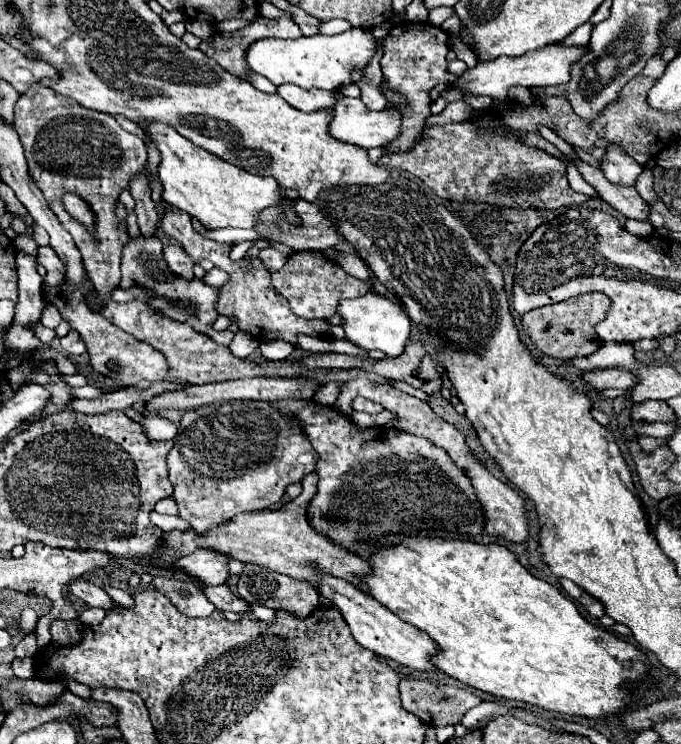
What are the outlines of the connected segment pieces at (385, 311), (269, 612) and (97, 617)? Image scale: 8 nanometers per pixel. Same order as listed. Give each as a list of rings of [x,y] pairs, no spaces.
[[[365,293],[355,299],[341,299],[337,307],[337,315],[343,319],[343,329],[347,339],[365,347],[365,349],[379,349],[389,357],[397,357],[403,353],[403,347],[411,333],[411,323],[407,313],[391,299],[385,299],[375,293]]]
[[[253,605],[253,613],[259,621],[265,621],[265,623],[275,623],[277,621],[277,613],[273,609],[267,609],[267,607],[259,607],[259,605]]]
[[[89,608],[79,617],[79,620],[85,625],[95,626],[100,624],[105,616],[105,610],[101,608]]]

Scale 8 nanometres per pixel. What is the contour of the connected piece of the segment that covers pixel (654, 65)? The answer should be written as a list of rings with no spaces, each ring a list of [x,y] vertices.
[[[653,57],[653,59],[645,65],[643,75],[651,77],[651,79],[659,79],[659,77],[663,75],[663,71],[665,71],[665,63],[661,61],[661,57]]]

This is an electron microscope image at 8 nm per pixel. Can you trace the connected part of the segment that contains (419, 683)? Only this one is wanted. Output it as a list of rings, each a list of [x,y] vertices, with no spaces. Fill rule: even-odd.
[[[401,677],[399,691],[401,691],[403,709],[413,713],[413,715],[417,715],[423,723],[427,723],[431,727],[459,725],[461,717],[469,709],[473,709],[475,705],[479,705],[483,701],[481,697],[477,697],[475,693],[471,693],[467,689],[459,689],[459,687],[445,685],[445,683],[433,683],[429,679],[417,679],[417,677]]]

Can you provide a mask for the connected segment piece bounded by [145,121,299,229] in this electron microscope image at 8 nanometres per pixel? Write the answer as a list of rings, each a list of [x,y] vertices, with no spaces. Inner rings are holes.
[[[151,121],[145,129],[147,135],[155,141],[161,151],[159,163],[159,179],[163,183],[163,201],[189,213],[193,219],[199,219],[207,229],[225,229],[225,227],[241,227],[241,229],[257,229],[259,227],[259,211],[267,207],[281,205],[281,219],[299,225],[299,217],[293,211],[293,201],[281,193],[279,183],[271,175],[251,175],[217,155],[193,145],[189,139],[181,137],[167,123]]]

